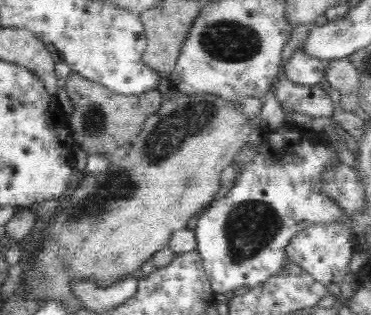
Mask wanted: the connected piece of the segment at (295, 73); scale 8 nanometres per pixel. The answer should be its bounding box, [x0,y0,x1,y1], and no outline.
[283,50,325,86]

